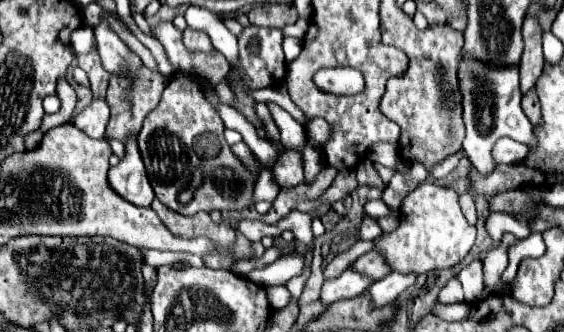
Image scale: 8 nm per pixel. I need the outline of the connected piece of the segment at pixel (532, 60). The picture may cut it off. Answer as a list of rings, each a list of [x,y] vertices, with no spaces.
[[[531,16],[525,18],[521,34],[523,34],[523,56],[519,64],[519,76],[521,76],[521,92],[527,94],[535,86],[539,74],[543,72],[543,62],[545,62],[543,50],[541,50],[543,30],[537,18],[531,18]]]

